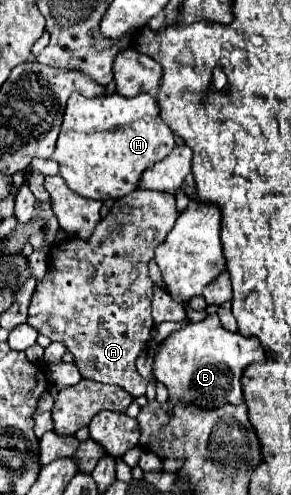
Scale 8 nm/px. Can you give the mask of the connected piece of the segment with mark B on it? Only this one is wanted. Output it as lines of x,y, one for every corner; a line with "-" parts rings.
206,316
172,332
154,358
154,376
166,384
170,404
198,404
202,408
218,408
224,404
240,404
242,372
254,362
266,362
268,356
258,338
244,338
238,332
222,328
218,316

